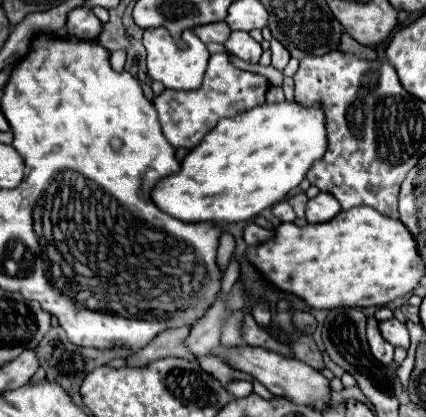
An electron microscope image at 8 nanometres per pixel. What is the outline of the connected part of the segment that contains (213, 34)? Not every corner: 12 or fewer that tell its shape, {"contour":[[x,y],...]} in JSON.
{"contour":[[212,22],[194,30],[208,42],[224,44],[232,32],[226,22]]}

